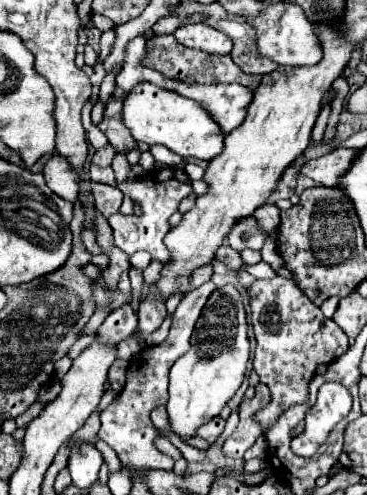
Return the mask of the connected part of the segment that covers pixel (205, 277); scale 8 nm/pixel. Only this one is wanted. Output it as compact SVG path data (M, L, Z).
M208 264L208 266L204 266L204 268L198 268L194 274L192 274L194 278L192 278L192 288L198 288L198 286L202 286L204 282L208 282L210 278L212 278L212 266Z

